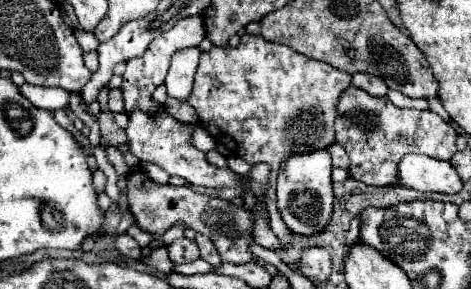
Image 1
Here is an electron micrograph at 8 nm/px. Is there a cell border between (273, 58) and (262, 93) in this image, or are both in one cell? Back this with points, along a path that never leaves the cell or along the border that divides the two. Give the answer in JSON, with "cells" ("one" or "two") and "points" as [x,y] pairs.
{"cells":"one","points":[[261,76]]}

